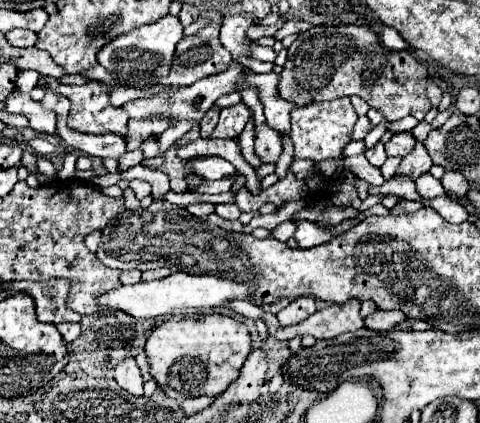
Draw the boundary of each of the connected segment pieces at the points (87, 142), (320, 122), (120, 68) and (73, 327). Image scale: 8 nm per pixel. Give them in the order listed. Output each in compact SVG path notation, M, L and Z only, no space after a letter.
M58 126L58 136L72 148L78 148L96 158L114 158L120 160L126 154L126 140L118 134L84 134L74 132L68 126Z
M336 98L336 100L324 100L324 102L310 102L304 106L294 106L290 112L290 136L294 142L294 160L308 158L314 164L320 164L324 160L344 158L344 146L352 140L352 128L358 120L358 114L354 112L350 98Z
M164 16L162 20L156 20L154 24L146 24L142 28L136 28L136 32L128 32L128 36L118 36L116 40L112 40L112 44L108 44L108 48L100 50L98 62L102 62L102 66L112 74L114 80L136 88L136 90L152 90L156 84L152 82L152 78L164 78L170 72L172 66L172 58L174 58L174 50L176 44L182 40L182 22L178 16Z
M62 322L62 324L58 324L58 330L64 336L66 344L74 342L80 336L80 324L78 322Z

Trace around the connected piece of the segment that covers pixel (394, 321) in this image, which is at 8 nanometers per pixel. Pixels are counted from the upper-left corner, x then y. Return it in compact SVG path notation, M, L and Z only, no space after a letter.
M376 310L374 314L370 314L366 320L364 320L364 326L370 328L370 330L378 330L378 332L384 332L384 330L390 330L394 326L400 326L408 320L408 316L404 312L398 310Z

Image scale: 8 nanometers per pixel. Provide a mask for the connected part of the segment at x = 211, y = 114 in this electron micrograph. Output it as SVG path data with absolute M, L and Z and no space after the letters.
M212 108L212 110L208 110L208 114L204 116L204 120L200 122L200 136L202 138L208 138L210 136L210 132L216 128L216 124L218 124L218 114L220 114L220 108Z

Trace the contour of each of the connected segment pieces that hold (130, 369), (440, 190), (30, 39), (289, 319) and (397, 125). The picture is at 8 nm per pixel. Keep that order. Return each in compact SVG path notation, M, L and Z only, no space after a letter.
M132 356L130 358L124 358L114 368L114 378L120 384L120 388L128 390L134 396L142 396L142 384L144 384L144 380L142 380L140 368L138 368L138 364L136 364L136 360Z
M424 172L422 176L416 178L416 190L422 198L438 198L438 196L446 196L444 186L440 184L440 180L436 180L430 172Z
M14 28L14 30L6 32L6 40L8 40L12 46L28 48L28 46L34 46L34 42L36 42L36 32L24 30L24 28Z
M304 296L304 298L296 298L292 300L284 310L278 312L278 320L282 326L292 326L298 324L302 320L306 320L312 312L316 312L316 304L312 296Z
M406 116L406 118L400 118L400 120L396 120L396 122L388 122L388 130L392 130L394 134L396 134L396 132L412 132L412 128L414 128L416 124L418 124L416 118Z

